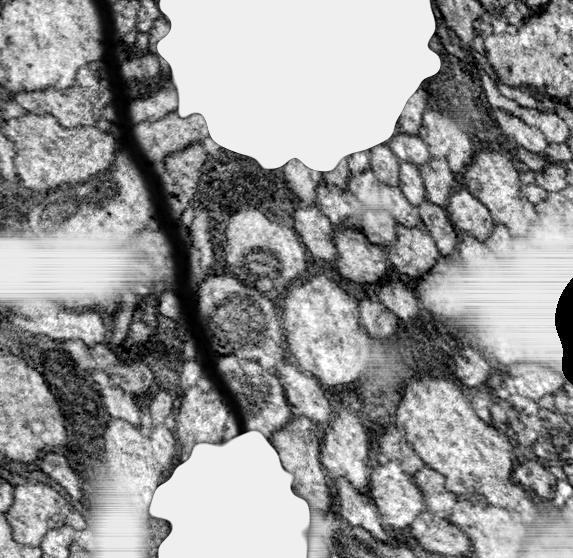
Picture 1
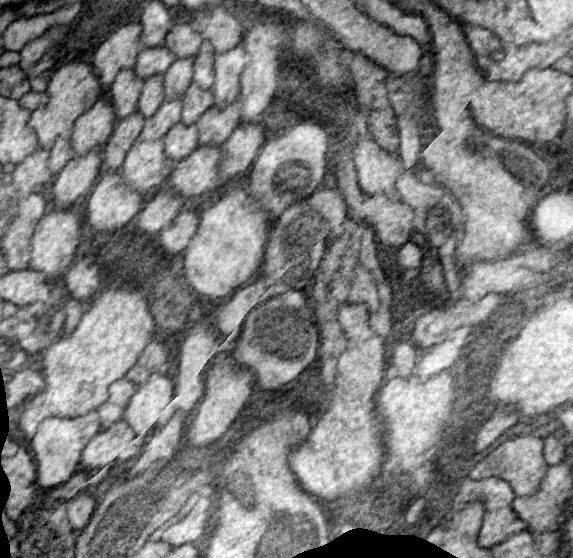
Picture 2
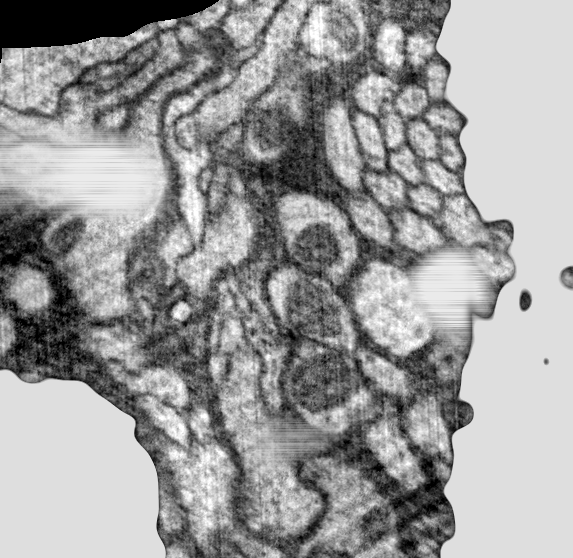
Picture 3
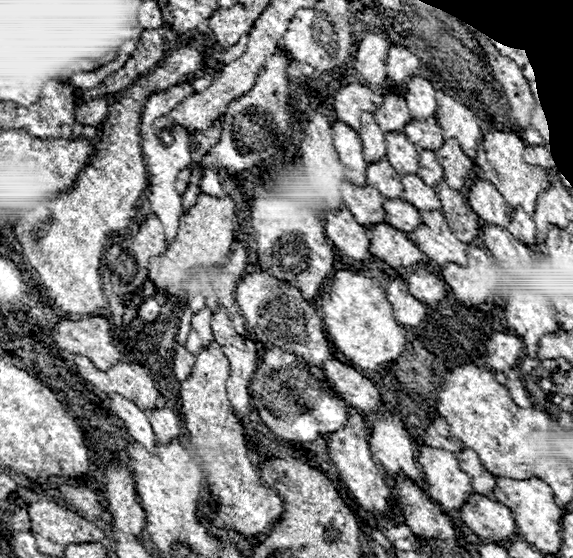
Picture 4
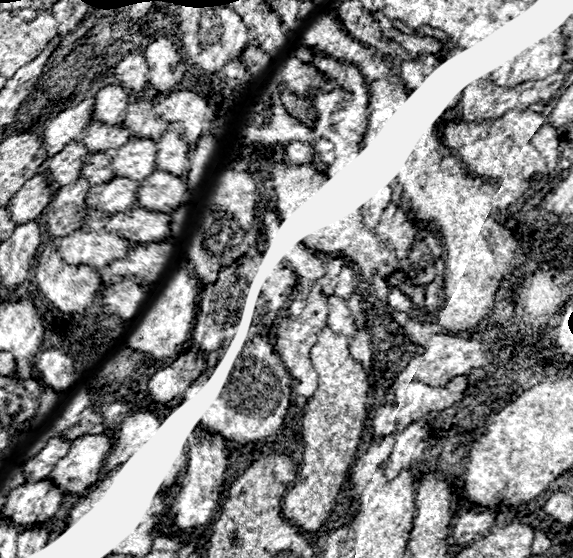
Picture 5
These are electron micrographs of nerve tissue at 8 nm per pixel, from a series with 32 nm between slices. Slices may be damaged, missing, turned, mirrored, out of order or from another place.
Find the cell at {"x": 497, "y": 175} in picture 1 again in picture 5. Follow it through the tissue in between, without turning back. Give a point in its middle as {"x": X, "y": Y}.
{"x": 21, "y": 153}

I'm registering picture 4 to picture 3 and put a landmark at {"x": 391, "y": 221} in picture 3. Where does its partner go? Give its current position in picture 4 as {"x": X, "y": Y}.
{"x": 364, "y": 232}

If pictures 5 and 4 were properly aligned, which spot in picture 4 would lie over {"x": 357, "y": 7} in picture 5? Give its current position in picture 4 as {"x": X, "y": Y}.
{"x": 145, "y": 37}

